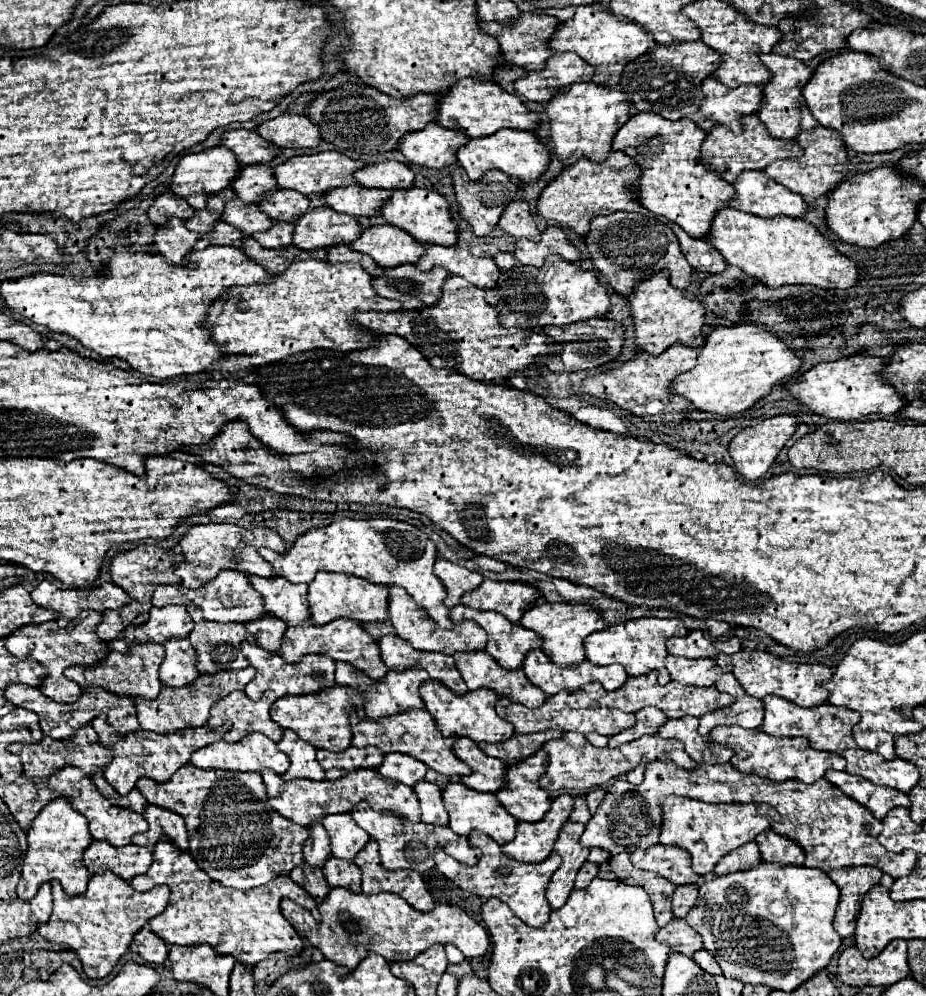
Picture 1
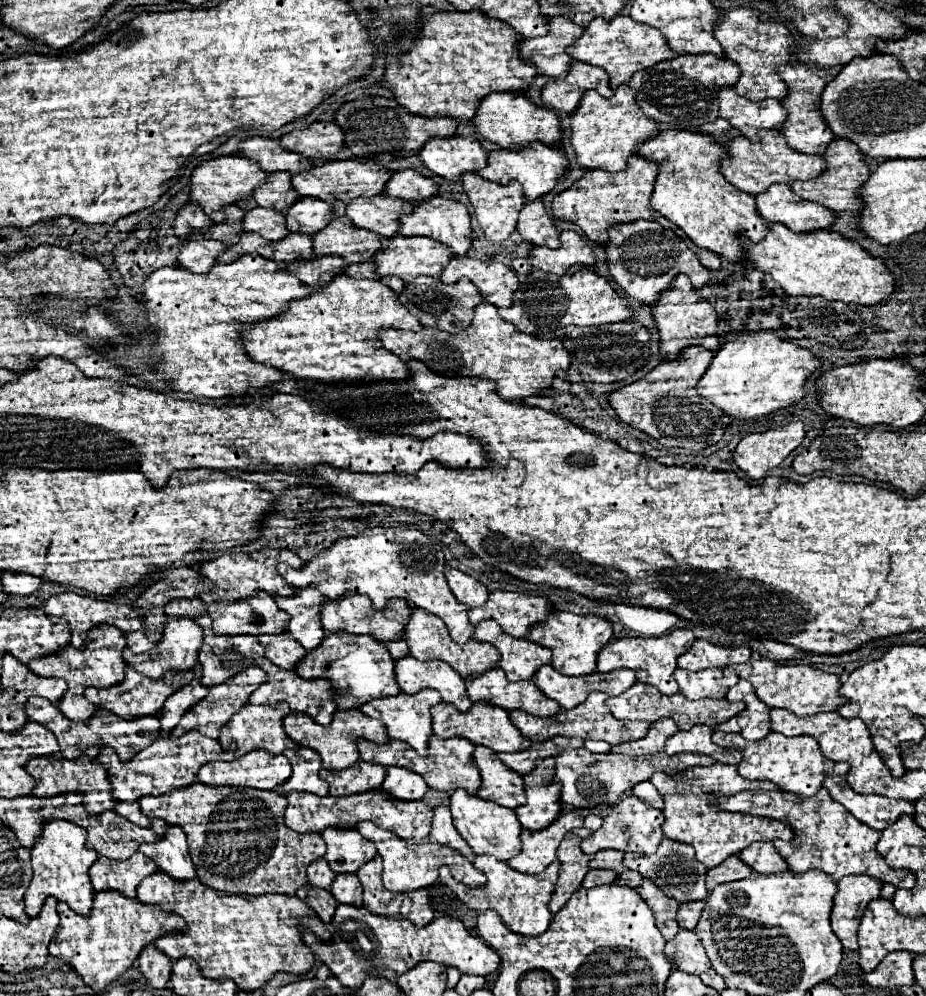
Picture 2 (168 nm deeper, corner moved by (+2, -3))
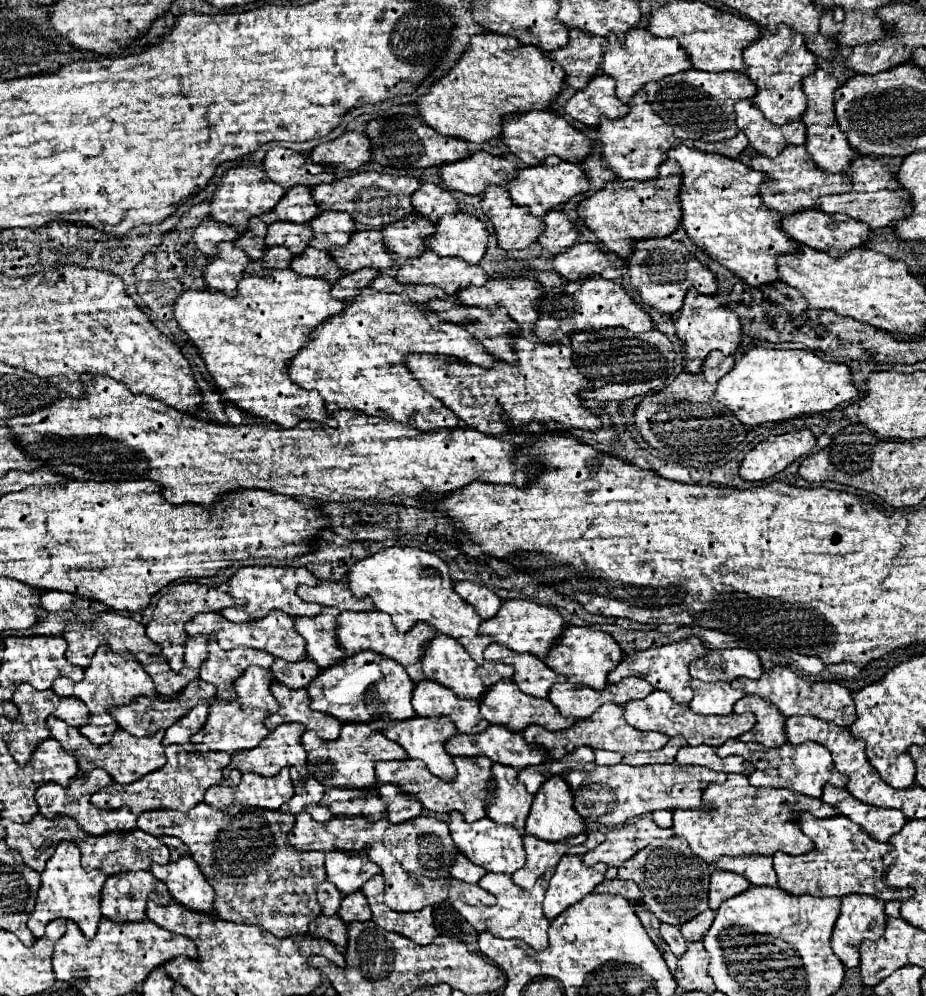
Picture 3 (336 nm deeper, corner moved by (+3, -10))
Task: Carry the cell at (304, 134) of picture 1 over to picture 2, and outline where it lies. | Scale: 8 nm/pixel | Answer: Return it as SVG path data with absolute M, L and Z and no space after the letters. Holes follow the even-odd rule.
M313 123L303 131L291 131L279 143L303 157L329 161L339 153L343 141L343 129L337 123Z

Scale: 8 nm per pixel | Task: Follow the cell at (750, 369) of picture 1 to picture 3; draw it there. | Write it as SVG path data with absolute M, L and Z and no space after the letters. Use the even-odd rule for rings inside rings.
M750 348L734 368L718 380L714 400L724 404L742 424L758 426L796 418L806 412L832 410L858 396L846 364L826 362L810 350Z

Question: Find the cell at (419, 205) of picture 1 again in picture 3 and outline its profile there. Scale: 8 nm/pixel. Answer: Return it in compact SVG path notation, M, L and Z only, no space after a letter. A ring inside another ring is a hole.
M456 212L442 216L436 222L434 234L428 236L424 244L440 256L458 256L468 264L478 264L486 252L488 232L484 222L476 216Z

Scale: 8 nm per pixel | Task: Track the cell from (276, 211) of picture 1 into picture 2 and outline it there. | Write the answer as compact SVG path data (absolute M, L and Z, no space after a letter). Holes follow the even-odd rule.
M299 199L287 211L287 227L291 233L305 233L315 235L317 231L325 229L333 219L333 205L321 199Z

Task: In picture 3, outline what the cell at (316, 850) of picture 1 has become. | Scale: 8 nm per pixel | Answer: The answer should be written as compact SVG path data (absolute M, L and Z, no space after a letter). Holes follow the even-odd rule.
M328 880L318 884L318 904L322 906L322 914L334 916L340 906L340 898L340 890L336 890L336 886L332 886Z

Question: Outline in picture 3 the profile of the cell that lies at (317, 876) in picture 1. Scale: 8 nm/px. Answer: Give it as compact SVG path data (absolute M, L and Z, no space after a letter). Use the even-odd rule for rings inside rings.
M316 916L316 920L308 926L308 932L312 936L326 938L336 946L346 946L346 924L338 916Z

